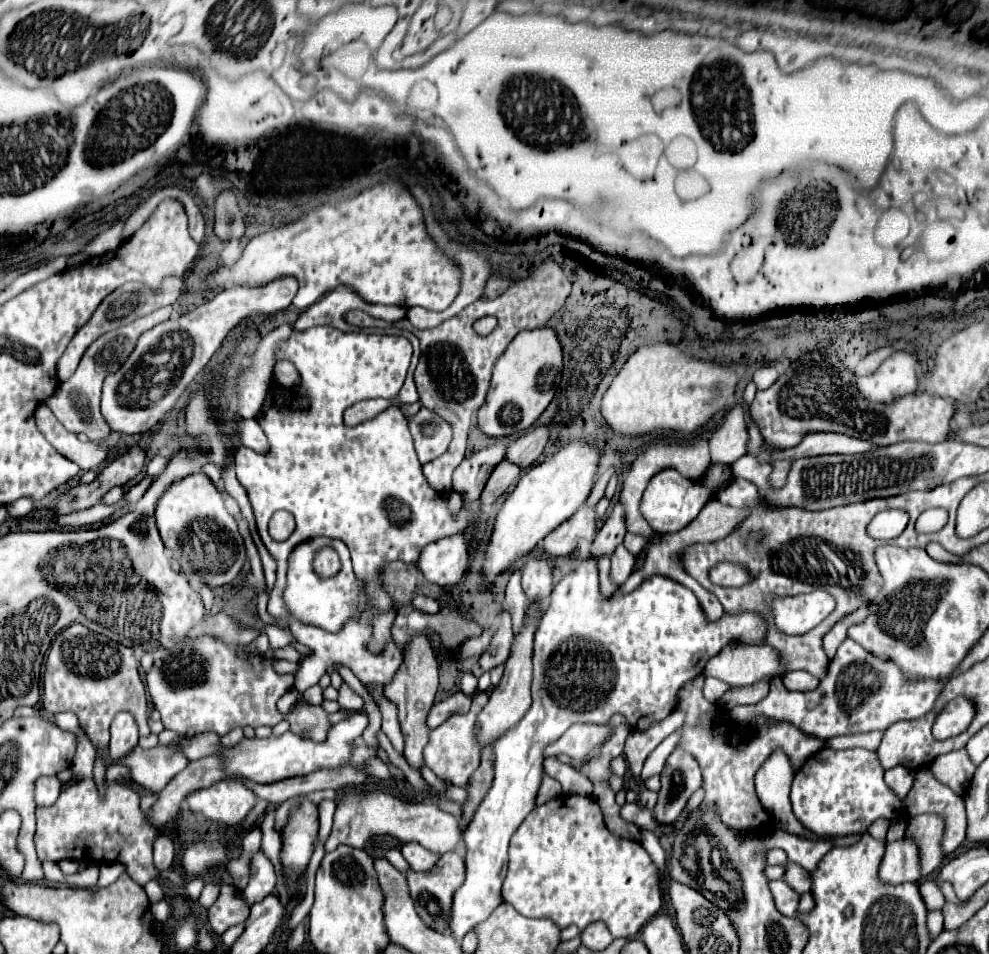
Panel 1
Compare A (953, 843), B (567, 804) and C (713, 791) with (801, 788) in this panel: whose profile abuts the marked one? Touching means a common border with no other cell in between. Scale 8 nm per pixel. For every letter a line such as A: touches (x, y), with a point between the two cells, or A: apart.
A: touches (901, 806)
B: apart
C: touches (808, 756)

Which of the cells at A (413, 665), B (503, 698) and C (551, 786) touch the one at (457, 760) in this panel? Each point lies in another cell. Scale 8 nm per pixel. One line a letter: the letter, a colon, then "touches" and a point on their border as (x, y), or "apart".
A: touches (425, 746)
B: touches (476, 720)
C: apart

